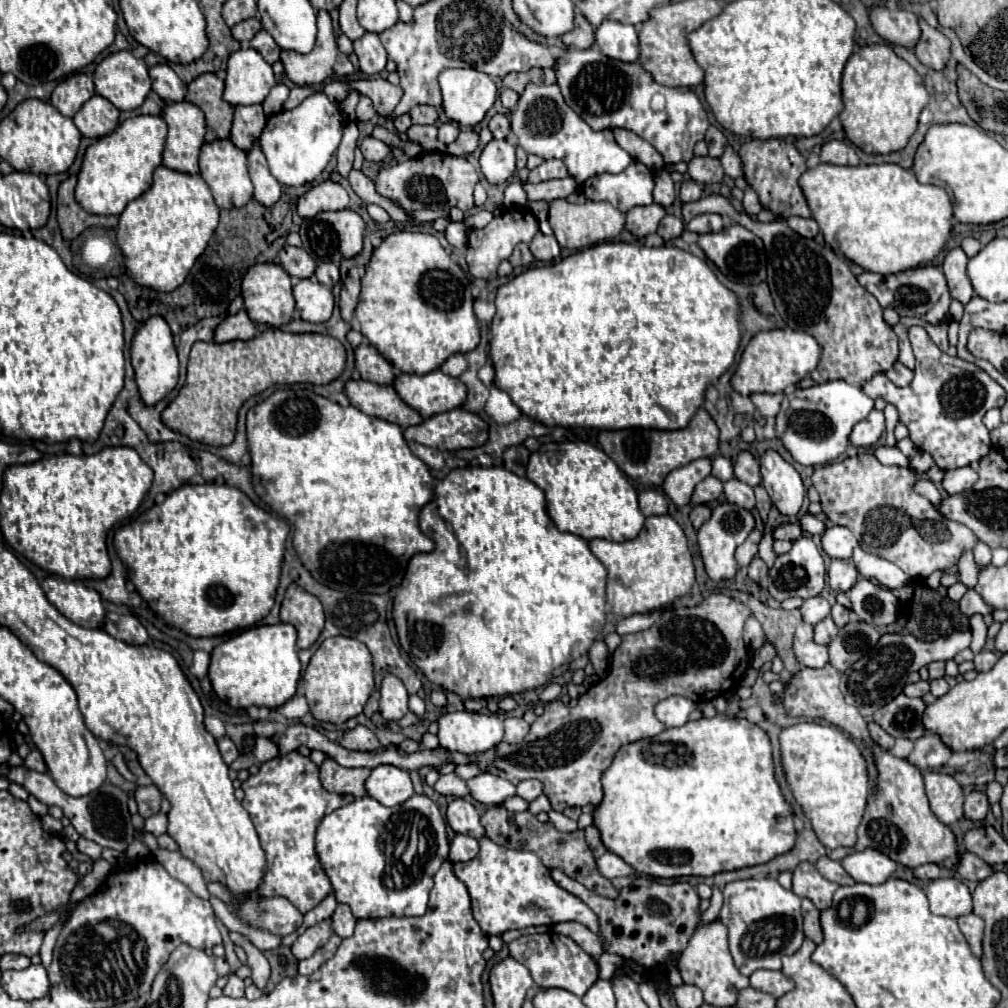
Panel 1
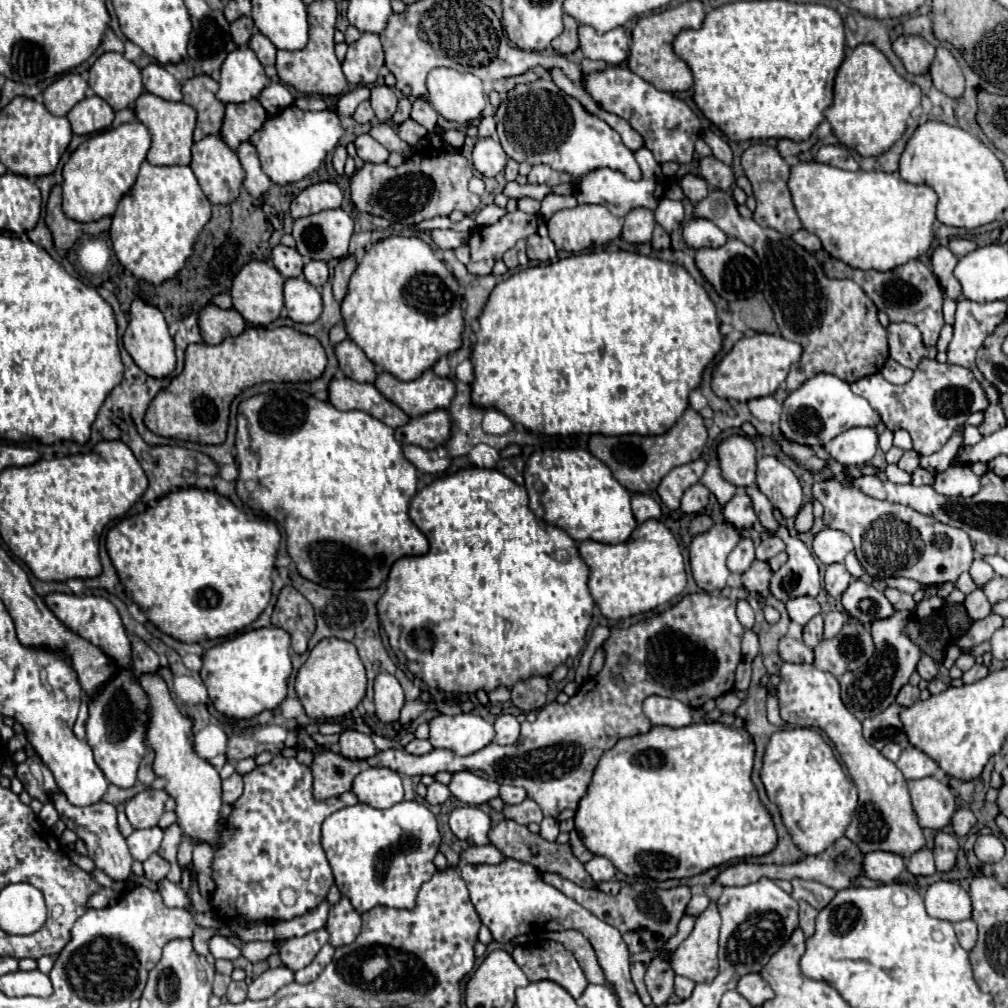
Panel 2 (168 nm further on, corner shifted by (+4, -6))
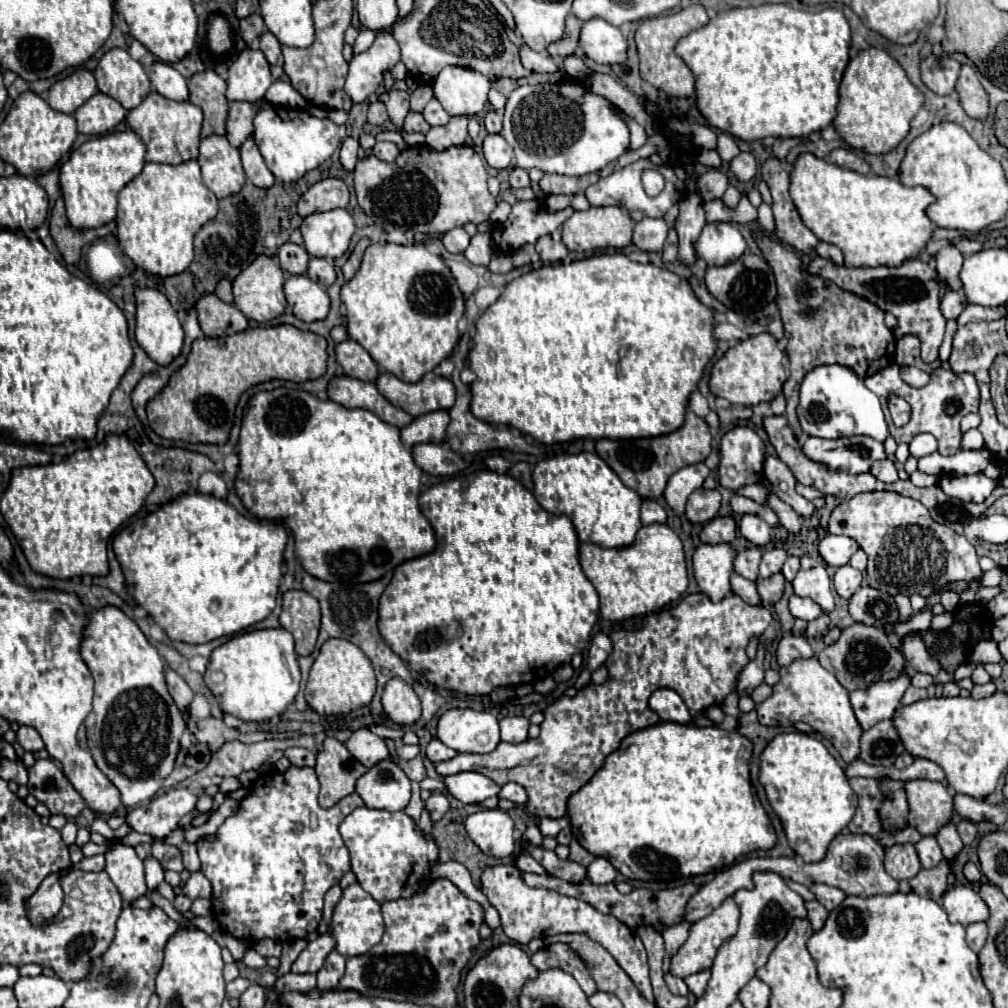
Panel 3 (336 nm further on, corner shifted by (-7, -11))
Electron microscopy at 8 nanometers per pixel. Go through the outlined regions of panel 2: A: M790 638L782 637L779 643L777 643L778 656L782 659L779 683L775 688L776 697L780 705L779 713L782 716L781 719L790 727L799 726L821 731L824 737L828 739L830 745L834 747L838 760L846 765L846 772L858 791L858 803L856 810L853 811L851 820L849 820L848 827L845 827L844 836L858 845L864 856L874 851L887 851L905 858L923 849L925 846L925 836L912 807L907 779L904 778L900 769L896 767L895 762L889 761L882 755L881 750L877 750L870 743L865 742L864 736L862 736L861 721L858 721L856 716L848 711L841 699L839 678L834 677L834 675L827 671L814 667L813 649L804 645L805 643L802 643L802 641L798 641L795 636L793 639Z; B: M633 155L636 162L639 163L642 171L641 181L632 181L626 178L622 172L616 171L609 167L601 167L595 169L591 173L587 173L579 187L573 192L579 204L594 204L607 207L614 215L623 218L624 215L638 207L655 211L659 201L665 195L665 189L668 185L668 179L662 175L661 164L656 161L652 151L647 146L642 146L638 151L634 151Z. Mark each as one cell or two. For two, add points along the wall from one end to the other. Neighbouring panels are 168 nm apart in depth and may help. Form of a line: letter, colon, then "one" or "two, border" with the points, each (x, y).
A: two, border (782, 662), (808, 662), (812, 664)
B: one

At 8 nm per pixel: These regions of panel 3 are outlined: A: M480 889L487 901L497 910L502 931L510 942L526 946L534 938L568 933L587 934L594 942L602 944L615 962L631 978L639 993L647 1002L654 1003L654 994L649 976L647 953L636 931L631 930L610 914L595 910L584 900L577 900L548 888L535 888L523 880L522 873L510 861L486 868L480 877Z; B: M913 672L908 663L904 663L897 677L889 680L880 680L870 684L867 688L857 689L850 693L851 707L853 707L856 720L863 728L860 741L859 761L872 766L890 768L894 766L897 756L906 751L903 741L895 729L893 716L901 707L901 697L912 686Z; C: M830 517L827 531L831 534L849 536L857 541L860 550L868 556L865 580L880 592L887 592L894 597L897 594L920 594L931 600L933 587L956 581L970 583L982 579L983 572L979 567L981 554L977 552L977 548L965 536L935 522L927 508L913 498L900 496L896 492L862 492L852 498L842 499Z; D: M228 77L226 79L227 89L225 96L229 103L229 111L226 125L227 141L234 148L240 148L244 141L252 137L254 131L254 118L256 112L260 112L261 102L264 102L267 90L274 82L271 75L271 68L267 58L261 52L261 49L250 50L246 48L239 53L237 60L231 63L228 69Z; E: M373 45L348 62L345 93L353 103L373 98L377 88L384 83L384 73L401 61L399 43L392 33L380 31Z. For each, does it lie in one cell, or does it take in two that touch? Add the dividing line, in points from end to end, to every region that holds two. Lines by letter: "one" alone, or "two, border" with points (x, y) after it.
A: one
B: two, border (892, 719), (881, 719), (864, 731)
C: one
D: two, border (230, 102), (236, 100), (260, 103)
E: one

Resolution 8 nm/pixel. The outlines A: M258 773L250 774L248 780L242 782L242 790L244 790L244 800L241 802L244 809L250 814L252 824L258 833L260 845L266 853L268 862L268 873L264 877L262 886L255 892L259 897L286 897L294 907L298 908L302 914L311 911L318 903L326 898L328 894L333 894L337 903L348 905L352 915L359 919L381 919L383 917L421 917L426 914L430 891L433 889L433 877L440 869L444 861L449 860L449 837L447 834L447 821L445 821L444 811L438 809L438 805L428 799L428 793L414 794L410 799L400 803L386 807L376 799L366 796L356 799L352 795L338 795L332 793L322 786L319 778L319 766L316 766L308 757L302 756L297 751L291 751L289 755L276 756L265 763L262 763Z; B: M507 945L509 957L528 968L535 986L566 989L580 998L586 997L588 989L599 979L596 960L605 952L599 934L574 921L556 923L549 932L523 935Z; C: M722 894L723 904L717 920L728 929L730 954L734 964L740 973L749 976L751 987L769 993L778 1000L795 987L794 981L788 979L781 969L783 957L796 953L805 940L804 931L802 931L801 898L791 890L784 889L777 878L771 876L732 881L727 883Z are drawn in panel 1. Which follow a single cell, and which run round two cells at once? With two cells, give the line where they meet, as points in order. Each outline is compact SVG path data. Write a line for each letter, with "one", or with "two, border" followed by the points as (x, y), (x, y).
A: two, border (355, 798), (330, 812), (316, 828), (314, 850), (320, 868), (331, 886), (331, 893)
B: two, border (550, 930), (569, 936), (595, 960)
C: two, border (780, 970), (760, 968), (749, 976)

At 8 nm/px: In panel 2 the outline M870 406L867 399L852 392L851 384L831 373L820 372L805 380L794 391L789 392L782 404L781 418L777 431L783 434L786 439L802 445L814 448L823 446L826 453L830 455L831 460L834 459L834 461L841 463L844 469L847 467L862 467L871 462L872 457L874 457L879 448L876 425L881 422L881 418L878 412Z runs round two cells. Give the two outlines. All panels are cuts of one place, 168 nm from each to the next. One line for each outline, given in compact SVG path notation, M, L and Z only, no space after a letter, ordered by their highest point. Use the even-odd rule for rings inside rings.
M817 373L789 392L782 404L778 433L796 443L817 448L853 427L876 428L881 422L878 412L861 395L852 392L851 384L831 373Z
M853 427L840 433L823 445L831 460L847 467L862 467L871 462L879 448L879 436L876 428Z

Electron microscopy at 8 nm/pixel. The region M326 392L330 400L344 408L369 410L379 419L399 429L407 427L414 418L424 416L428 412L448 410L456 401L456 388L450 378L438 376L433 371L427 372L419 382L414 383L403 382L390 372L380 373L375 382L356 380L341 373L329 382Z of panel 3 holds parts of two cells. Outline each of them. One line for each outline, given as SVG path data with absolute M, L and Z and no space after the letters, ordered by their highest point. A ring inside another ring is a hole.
M433 371L414 383L403 382L390 372L384 372L377 377L375 385L386 400L413 418L436 410L448 410L456 401L456 388L450 378L438 376Z
M341 373L329 382L326 392L330 400L341 404L344 408L369 410L379 419L399 429L407 427L414 419L411 414L386 400L375 382L356 380Z

